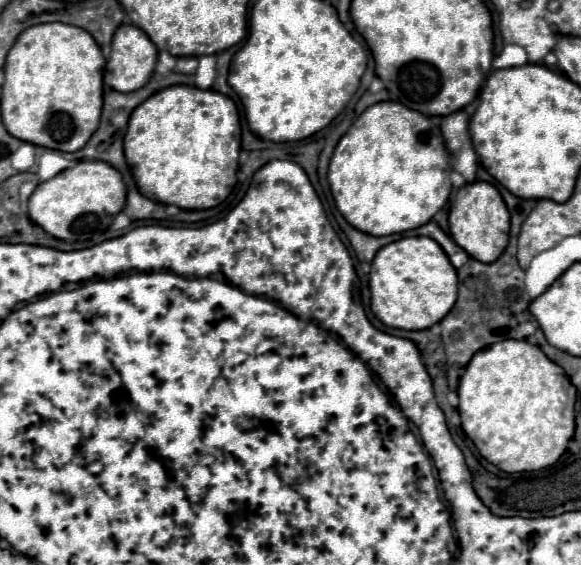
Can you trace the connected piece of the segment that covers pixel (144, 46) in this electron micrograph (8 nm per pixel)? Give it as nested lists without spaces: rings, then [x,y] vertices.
[[[127,23],[119,25],[119,29],[113,35],[111,55],[105,67],[105,85],[121,93],[131,93],[135,89],[141,89],[153,75],[155,61],[157,61],[157,49],[153,41],[147,37],[147,33],[143,33],[143,29],[139,29],[137,25],[127,25]]]

